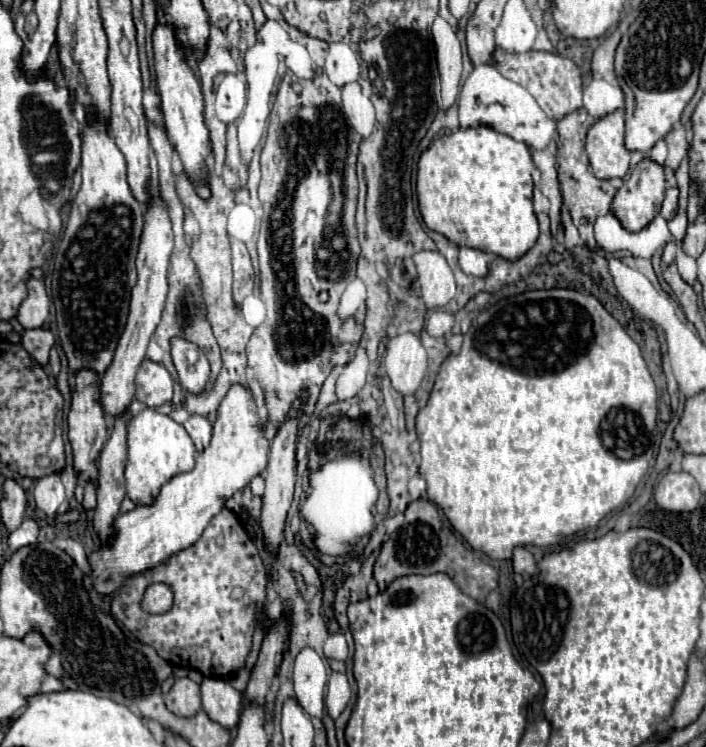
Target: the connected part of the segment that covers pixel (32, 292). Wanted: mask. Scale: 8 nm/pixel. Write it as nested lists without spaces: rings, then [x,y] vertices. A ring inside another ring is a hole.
[[[29,278],[27,298],[21,302],[17,310],[17,320],[25,330],[29,330],[29,328],[41,328],[47,316],[49,316],[49,296],[45,292],[45,284],[43,280]]]

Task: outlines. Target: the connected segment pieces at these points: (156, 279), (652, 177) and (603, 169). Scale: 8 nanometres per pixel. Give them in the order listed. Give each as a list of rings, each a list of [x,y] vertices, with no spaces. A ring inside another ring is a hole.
[[[153,198],[153,204],[149,204],[149,210],[145,214],[145,228],[139,244],[139,256],[137,256],[137,284],[131,292],[131,310],[127,318],[127,326],[119,338],[119,346],[115,350],[115,358],[107,372],[101,376],[101,386],[99,386],[99,404],[105,412],[107,418],[117,418],[121,416],[131,402],[135,400],[135,374],[145,358],[145,350],[149,344],[149,338],[153,336],[163,306],[165,306],[165,296],[167,296],[167,266],[169,266],[169,256],[173,250],[173,232],[171,232],[171,222],[167,216],[167,208],[161,198]]]
[[[643,160],[635,170],[631,170],[625,180],[623,186],[617,190],[615,198],[613,198],[613,212],[615,218],[621,222],[621,226],[627,232],[639,232],[641,228],[645,228],[661,210],[661,202],[665,196],[665,174],[663,174],[663,166],[657,166],[651,160]]]
[[[625,112],[603,116],[587,132],[585,150],[589,164],[597,178],[623,178],[629,172],[631,152],[623,144],[625,138]]]

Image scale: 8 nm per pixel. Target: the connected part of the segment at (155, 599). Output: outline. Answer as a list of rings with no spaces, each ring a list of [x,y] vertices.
[[[149,584],[145,588],[141,608],[149,614],[165,614],[173,606],[173,592],[165,584]]]

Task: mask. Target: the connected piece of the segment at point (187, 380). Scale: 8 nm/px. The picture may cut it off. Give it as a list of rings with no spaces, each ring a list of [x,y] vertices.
[[[171,338],[171,358],[179,372],[181,386],[187,392],[203,392],[209,378],[209,362],[199,346],[183,338]]]

